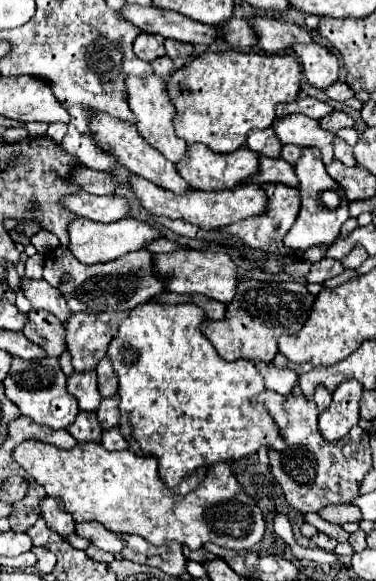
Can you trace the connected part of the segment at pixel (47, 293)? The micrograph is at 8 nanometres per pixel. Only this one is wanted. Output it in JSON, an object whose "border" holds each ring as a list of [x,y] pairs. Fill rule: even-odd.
{"border":[[[26,276],[20,278],[20,284],[22,284],[22,292],[30,300],[32,308],[52,312],[62,324],[70,318],[72,312],[66,304],[64,296],[60,294],[60,290],[56,290],[54,286],[48,286],[48,282],[44,282],[44,280],[32,280]]]}

